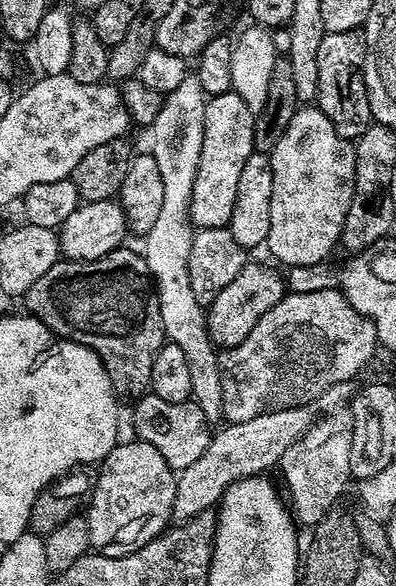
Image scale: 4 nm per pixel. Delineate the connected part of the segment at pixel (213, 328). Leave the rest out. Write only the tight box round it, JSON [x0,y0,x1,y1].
[206,260,285,348]

